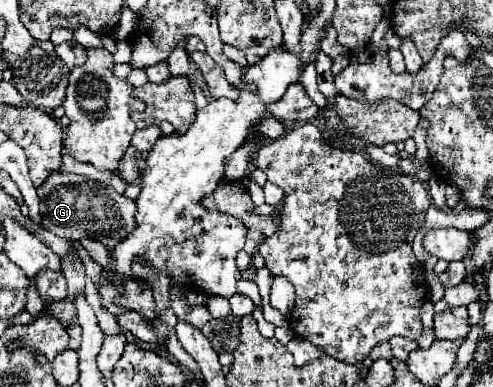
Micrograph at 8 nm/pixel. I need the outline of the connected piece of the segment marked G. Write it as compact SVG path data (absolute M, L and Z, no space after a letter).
M52 172L48 180L38 188L42 208L42 228L60 238L94 238L108 250L134 228L134 200L118 194L114 188L98 184L80 174Z

